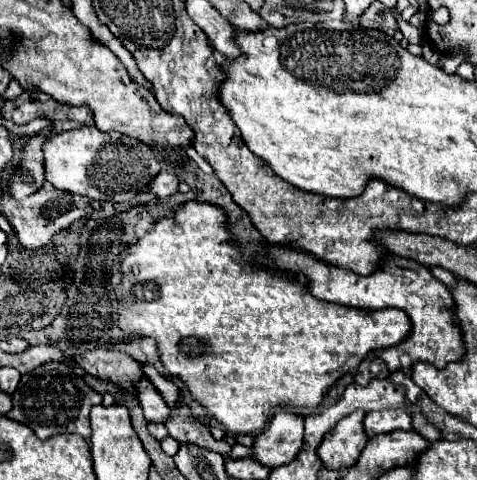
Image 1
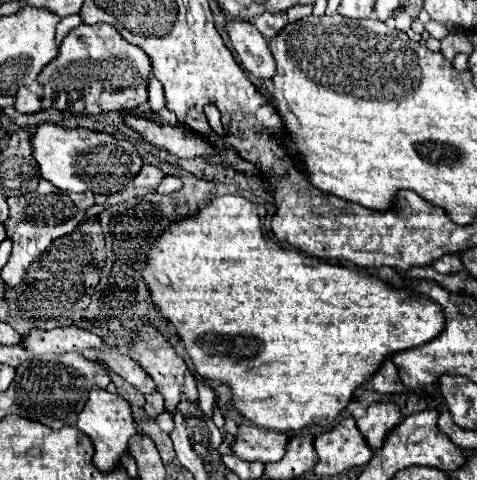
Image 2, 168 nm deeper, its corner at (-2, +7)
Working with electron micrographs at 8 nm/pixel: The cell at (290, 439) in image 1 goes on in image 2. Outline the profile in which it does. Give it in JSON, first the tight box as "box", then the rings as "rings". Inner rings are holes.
{"box":[230,424,288,462],"rings":[[[240,424],[238,436],[232,440],[230,448],[242,460],[278,462],[286,452],[288,436],[284,432],[256,428],[254,424]]]}

